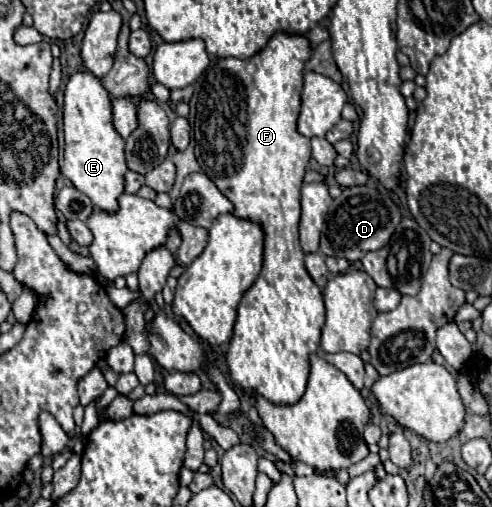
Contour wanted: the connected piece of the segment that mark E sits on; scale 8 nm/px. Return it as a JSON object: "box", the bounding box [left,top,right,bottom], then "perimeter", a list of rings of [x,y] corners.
{"box":[62,71,144,211],"perimeter":[[[76,71],[70,75],[64,89],[64,169],[62,175],[68,177],[78,191],[90,197],[92,205],[104,211],[118,209],[118,195],[122,191],[136,193],[144,185],[144,175],[132,173],[124,161],[124,139],[116,133],[112,125],[112,101],[102,81],[90,71]]]}

